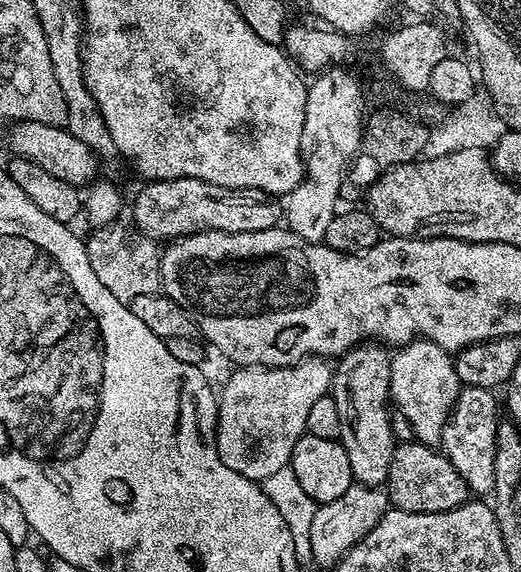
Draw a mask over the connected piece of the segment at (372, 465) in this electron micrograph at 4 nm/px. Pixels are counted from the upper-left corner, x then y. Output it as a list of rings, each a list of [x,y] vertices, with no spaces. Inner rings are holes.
[[[364,342],[344,352],[334,365],[329,395],[337,402],[337,414],[341,414],[338,441],[349,454],[354,483],[364,488],[386,485],[397,443],[396,437],[391,437],[391,356],[388,349],[378,342]]]

